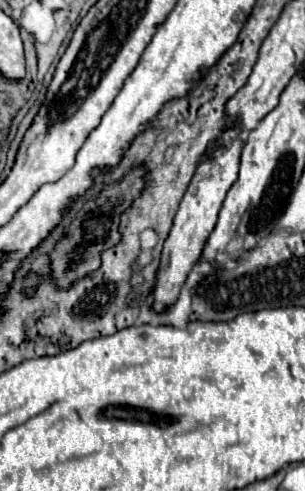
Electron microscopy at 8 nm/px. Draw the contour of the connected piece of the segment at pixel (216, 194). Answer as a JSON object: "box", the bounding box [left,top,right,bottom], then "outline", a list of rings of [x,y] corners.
{"box":[152,139,242,313],"outline":[[[234,139],[230,149],[224,151],[222,155],[218,155],[216,159],[204,159],[202,163],[198,163],[196,173],[188,185],[188,191],[182,197],[182,203],[176,211],[172,229],[164,241],[164,247],[162,247],[160,267],[158,267],[156,283],[154,283],[154,291],[152,291],[152,297],[154,297],[152,311],[154,313],[164,313],[166,309],[170,309],[176,303],[180,289],[186,283],[188,273],[192,271],[192,267],[200,259],[204,243],[216,225],[222,201],[224,201],[228,189],[232,187],[232,183],[238,179],[240,153],[242,153],[242,141]]]}

